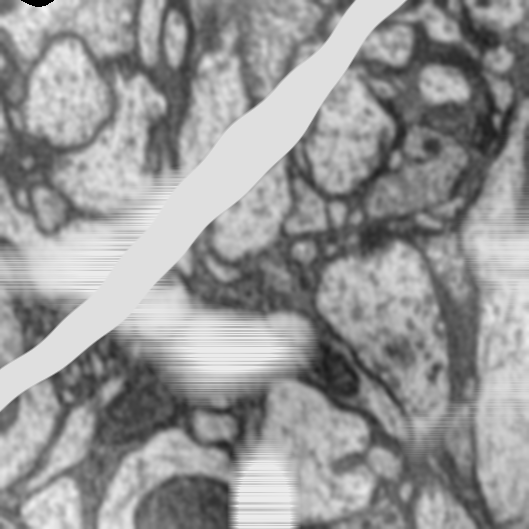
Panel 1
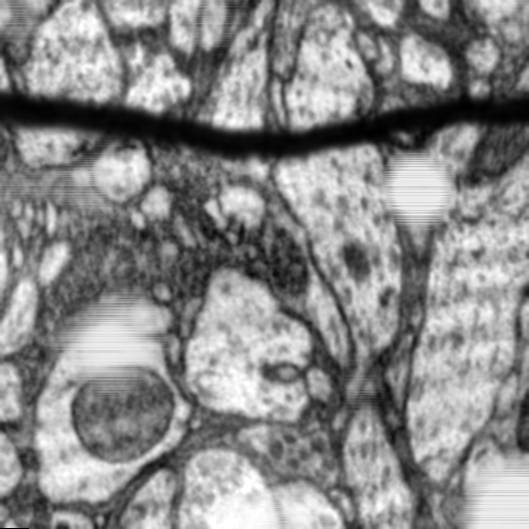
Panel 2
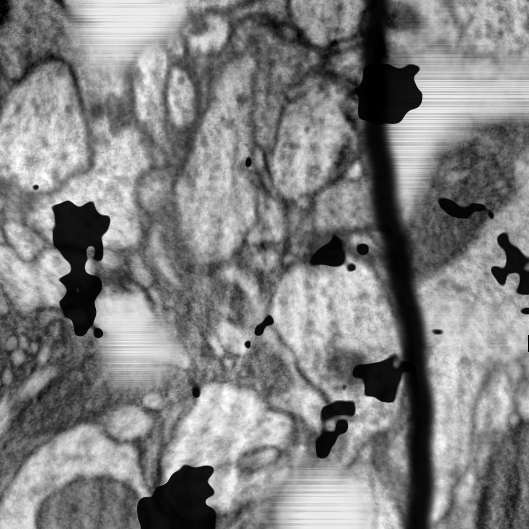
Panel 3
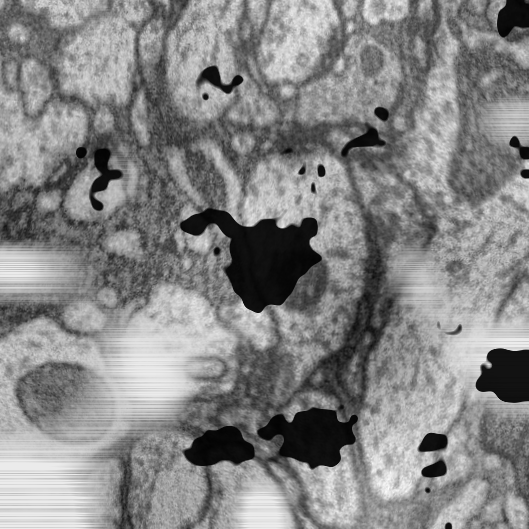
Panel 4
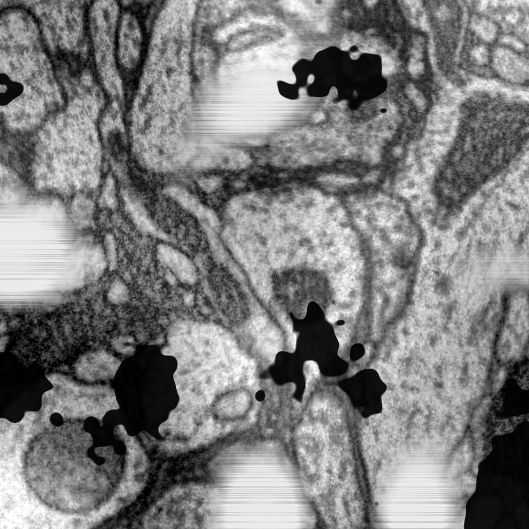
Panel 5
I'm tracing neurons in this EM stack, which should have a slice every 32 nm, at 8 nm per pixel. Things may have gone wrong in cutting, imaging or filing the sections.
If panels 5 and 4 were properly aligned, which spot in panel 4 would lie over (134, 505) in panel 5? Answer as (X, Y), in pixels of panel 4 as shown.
(123, 441)

